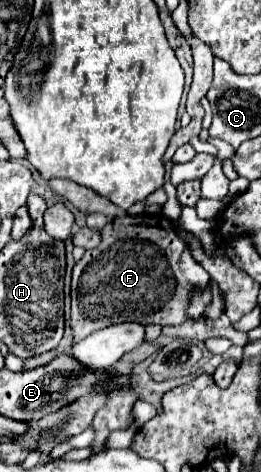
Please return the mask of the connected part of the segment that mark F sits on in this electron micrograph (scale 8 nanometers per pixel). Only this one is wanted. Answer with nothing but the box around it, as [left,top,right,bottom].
[71,213,209,343]

